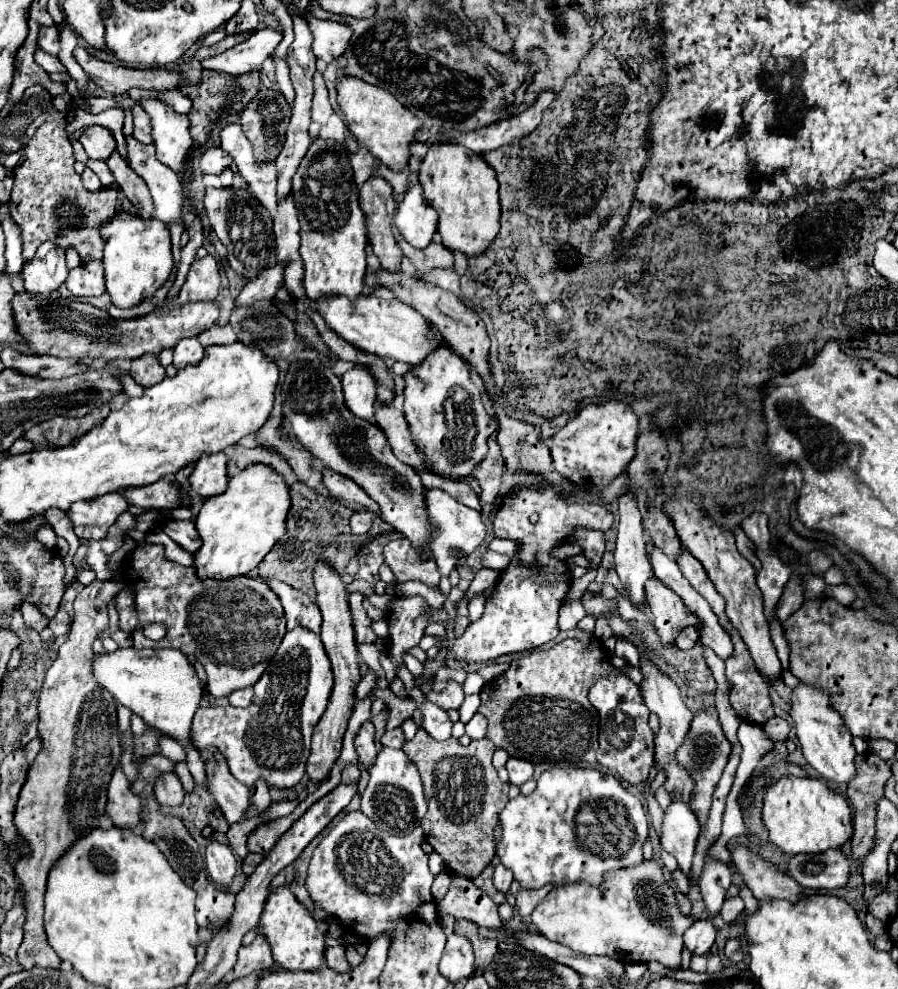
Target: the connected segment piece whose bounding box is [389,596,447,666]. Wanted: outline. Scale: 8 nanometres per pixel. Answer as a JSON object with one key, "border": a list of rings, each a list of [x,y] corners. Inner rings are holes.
{"border":[[[401,596],[397,598],[389,608],[389,640],[391,650],[389,656],[395,666],[403,664],[403,652],[417,646],[423,630],[429,622],[445,624],[447,614],[445,610],[433,610],[421,596]],[[425,612],[431,614],[431,618],[425,618]]]}

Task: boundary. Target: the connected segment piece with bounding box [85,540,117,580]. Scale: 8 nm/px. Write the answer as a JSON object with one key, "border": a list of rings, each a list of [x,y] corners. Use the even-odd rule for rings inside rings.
{"border":[[[89,540],[89,548],[87,548],[85,562],[87,562],[87,566],[97,574],[97,580],[117,578],[117,576],[107,568],[107,554],[101,550],[99,540]]]}

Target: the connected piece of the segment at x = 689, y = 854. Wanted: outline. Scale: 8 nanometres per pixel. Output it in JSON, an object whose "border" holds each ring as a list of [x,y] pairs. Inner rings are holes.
{"border":[[[673,802],[665,812],[663,822],[663,848],[677,858],[679,870],[689,876],[691,860],[695,854],[695,844],[699,836],[699,822],[687,804]]]}

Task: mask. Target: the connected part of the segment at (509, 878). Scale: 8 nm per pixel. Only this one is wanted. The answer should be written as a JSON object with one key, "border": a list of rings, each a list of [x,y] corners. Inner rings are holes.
{"border":[[[495,866],[495,874],[493,874],[493,884],[497,890],[501,892],[509,892],[509,886],[513,882],[513,874],[505,868],[505,866]]]}

